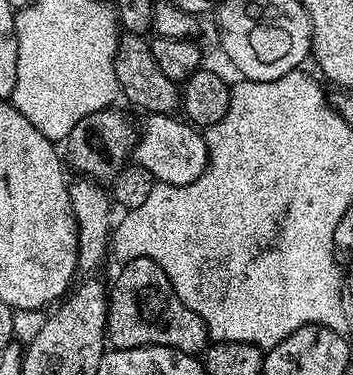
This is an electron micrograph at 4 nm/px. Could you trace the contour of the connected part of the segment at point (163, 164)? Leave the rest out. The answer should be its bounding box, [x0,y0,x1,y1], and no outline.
[132,114,210,186]

